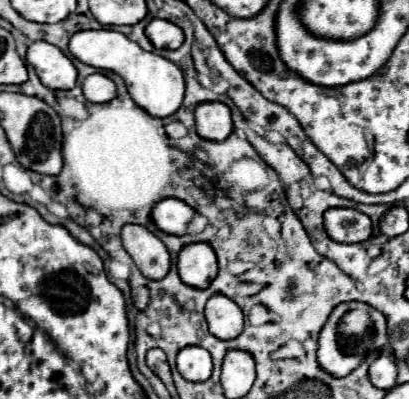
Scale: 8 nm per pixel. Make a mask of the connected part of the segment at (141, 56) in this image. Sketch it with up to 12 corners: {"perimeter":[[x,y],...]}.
{"perimeter":[[79,31],[69,51],[113,71],[153,117],[183,103],[181,69],[123,33]]}

